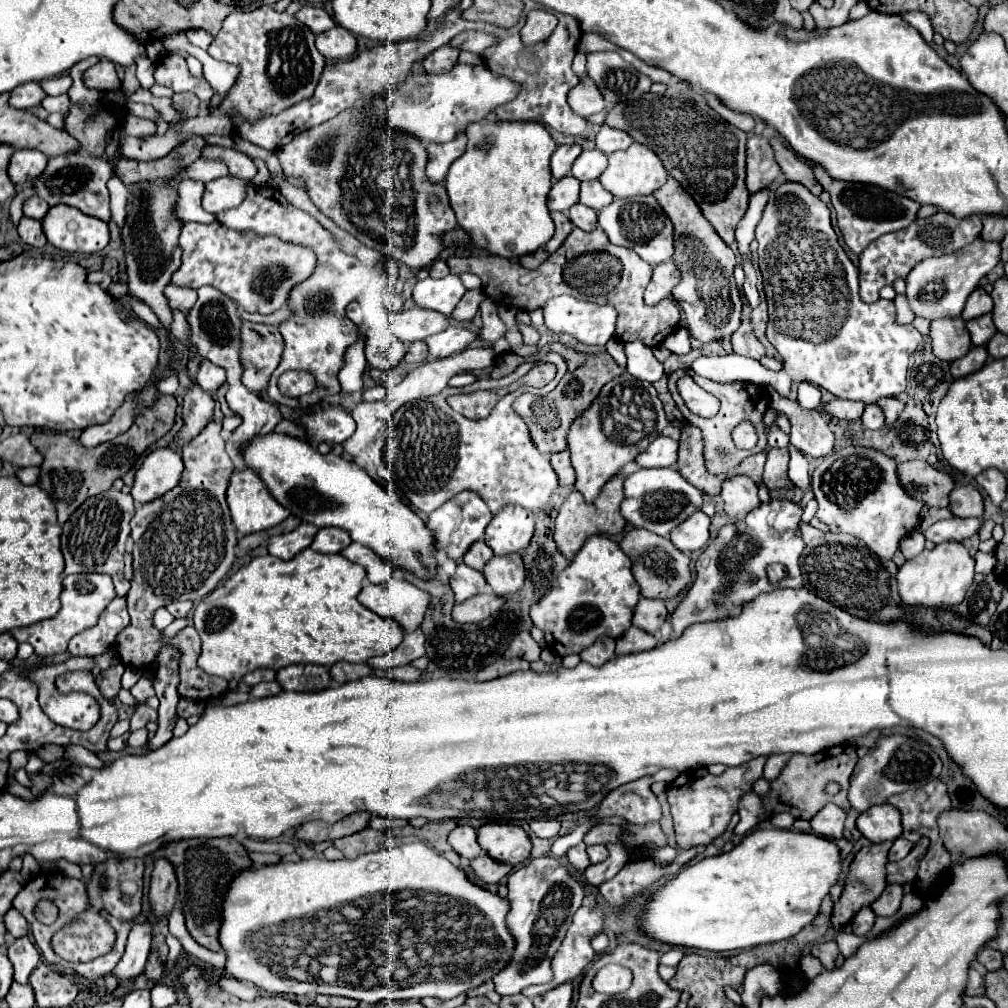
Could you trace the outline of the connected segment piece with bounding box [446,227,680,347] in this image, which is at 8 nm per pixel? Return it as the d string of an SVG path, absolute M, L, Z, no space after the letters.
M572 229L568 239L552 253L538 269L524 269L520 263L510 261L500 255L452 255L446 259L450 273L458 275L470 271L482 279L482 291L496 303L506 307L516 307L522 311L534 311L542 307L548 299L556 295L572 295L580 301L590 301L598 305L612 305L618 311L616 335L620 341L640 339L648 347L658 347L672 331L678 327L680 309L668 298L654 307L644 303L644 289L652 277L652 265L644 263L632 249L612 245L602 229L584 233L582 229Z

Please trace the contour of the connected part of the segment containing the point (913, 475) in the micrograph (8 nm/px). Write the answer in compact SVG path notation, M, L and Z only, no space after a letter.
M906 461L898 465L898 477L906 493L926 507L948 507L948 495L954 489L954 479L948 473L924 461Z

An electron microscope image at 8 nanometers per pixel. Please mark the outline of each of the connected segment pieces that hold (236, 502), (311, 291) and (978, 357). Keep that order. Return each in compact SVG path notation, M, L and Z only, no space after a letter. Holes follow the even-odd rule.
M252 469L232 473L230 485L228 485L228 491L226 491L226 501L228 501L228 507L230 507L232 523L234 523L236 531L240 531L242 535L270 529L270 527L282 523L288 517L288 511L284 507L280 507L280 503L268 493L266 485L262 483L260 477L256 477L256 473Z
M248 185L244 201L238 207L232 207L224 213L218 213L216 217L228 229L236 229L240 233L252 231L258 237L276 235L286 243L304 245L316 253L316 271L312 271L312 277L308 277L296 289L292 289L292 293L288 293L292 297L290 309L294 313L292 313L292 317L288 317L286 321L280 323L280 333L286 341L286 349L282 353L280 365L272 373L268 389L266 389L270 401L274 401L278 405L292 407L292 409L308 409L308 407L320 403L324 397L340 393L338 371L344 367L344 355L346 355L348 347L356 341L356 335L358 335L356 325L346 317L348 303L358 297L358 259L344 253L330 231L326 231L306 211L290 205L280 195L280 191L274 187ZM262 193L272 193L272 195L262 195ZM288 369L312 371L318 379L316 391L312 391L312 395L304 395L298 399L284 397L276 387L276 379Z
M972 347L964 357L952 361L950 371L952 371L954 379L960 379L964 375L970 375L970 373L982 369L984 363L986 363L986 359L988 359L988 353L986 353L984 347Z

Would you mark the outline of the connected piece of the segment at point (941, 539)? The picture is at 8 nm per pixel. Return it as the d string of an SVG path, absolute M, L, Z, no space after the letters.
M952 517L948 521L938 521L934 523L930 529L924 531L924 537L932 543L946 543L946 541L956 541L962 543L964 539L970 539L978 529L980 529L982 521L976 517L970 519L960 519L960 517Z

